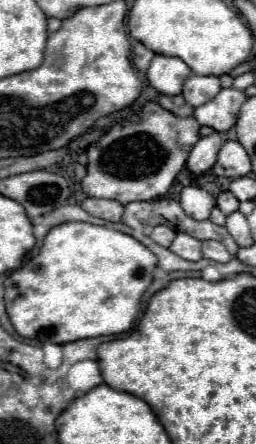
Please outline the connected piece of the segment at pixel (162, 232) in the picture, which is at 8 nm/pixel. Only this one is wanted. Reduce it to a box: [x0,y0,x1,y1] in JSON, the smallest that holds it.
[150,226,176,248]

